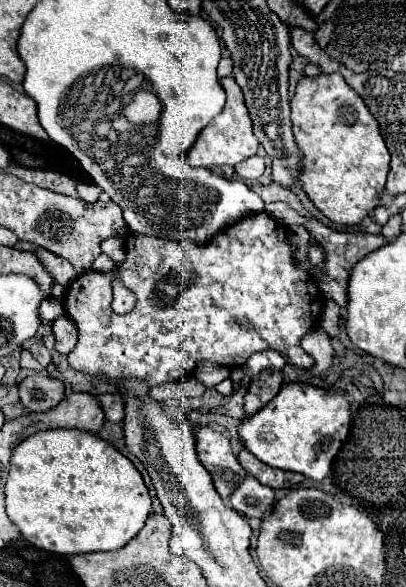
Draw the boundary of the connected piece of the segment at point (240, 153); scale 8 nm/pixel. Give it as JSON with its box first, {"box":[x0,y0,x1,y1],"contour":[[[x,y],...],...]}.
{"box":[186,76,258,166],"contour":[[[232,76],[220,78],[220,84],[228,96],[224,110],[198,134],[198,140],[194,142],[194,146],[186,152],[186,160],[190,166],[222,166],[222,164],[230,164],[236,166],[238,162],[254,156],[258,152],[258,138],[252,132],[252,120],[248,116],[248,110],[244,106],[244,96],[240,86],[236,84],[236,80]]]}

